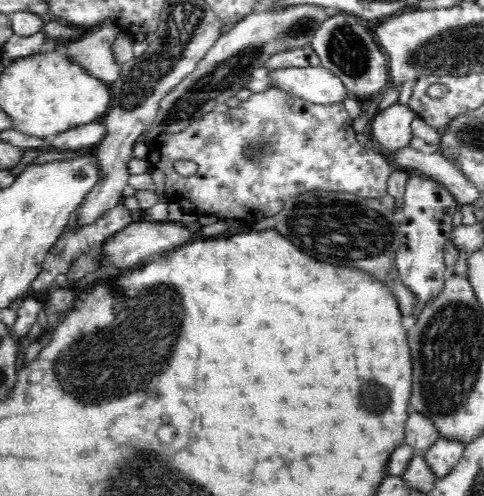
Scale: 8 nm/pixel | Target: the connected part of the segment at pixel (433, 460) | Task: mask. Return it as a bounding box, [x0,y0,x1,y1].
[424,438,466,480]

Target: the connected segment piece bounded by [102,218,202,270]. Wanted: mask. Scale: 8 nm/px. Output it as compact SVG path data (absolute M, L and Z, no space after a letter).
M146 218L146 220L140 220L140 222L132 222L130 226L126 226L126 230L122 230L114 238L106 240L106 246L102 246L102 254L104 254L106 262L110 262L112 266L132 270L136 264L140 264L144 260L148 262L150 258L156 258L156 256L162 256L170 250L186 246L186 242L200 228L202 228L200 224L192 226L192 228L186 228L186 226L182 226L182 222L152 222L152 220Z

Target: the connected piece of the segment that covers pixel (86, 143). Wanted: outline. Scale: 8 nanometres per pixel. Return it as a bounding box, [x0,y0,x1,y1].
[48,122,108,152]

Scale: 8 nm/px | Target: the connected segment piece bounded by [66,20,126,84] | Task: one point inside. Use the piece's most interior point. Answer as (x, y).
(93, 52)

